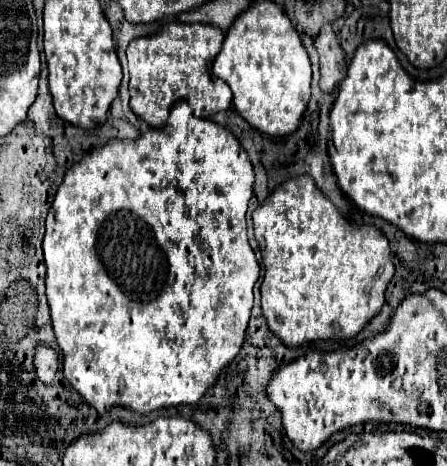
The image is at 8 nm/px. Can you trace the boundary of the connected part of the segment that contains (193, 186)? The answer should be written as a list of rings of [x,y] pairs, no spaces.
[[[182,100],[172,106],[170,118],[164,128],[150,128],[146,134],[136,140],[112,138],[104,146],[98,146],[66,172],[62,186],[56,192],[52,202],[50,216],[46,218],[46,236],[44,236],[44,260],[46,260],[46,296],[52,316],[54,334],[58,346],[64,354],[62,372],[64,378],[92,404],[100,414],[114,404],[124,404],[136,410],[138,414],[150,414],[152,410],[178,406],[178,404],[196,404],[206,388],[216,380],[218,372],[240,352],[244,334],[250,320],[250,310],[254,304],[254,284],[260,274],[258,260],[248,244],[246,234],[246,210],[248,200],[252,198],[254,170],[248,154],[236,140],[236,136],[206,118],[192,114],[190,106]]]

